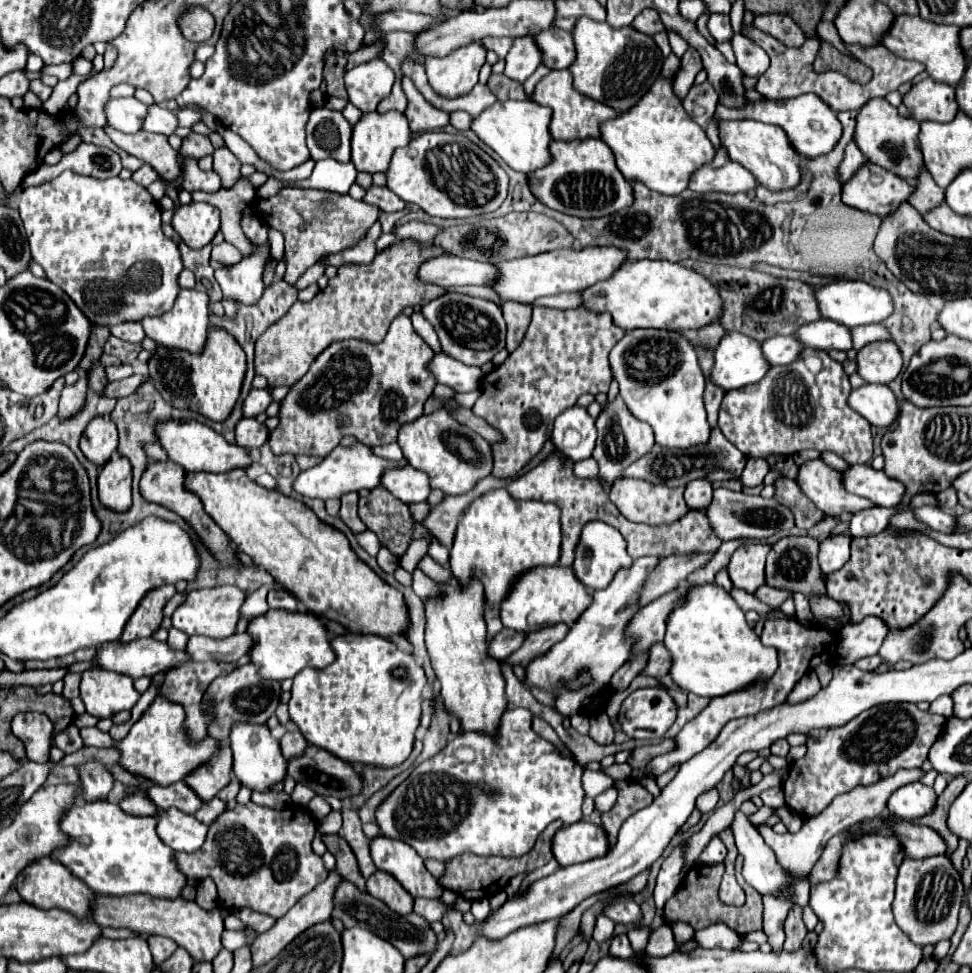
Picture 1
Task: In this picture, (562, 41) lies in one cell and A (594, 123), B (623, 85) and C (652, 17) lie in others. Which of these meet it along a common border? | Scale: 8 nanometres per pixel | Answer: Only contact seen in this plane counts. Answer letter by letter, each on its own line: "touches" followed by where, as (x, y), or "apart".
A: touches (560, 69)
B: touches (575, 50)
C: apart

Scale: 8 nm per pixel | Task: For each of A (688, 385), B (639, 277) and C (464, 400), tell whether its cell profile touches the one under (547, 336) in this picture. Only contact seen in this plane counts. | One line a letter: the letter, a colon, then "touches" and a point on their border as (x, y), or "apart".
A: touches (609, 353)
B: touches (607, 314)
C: touches (477, 397)

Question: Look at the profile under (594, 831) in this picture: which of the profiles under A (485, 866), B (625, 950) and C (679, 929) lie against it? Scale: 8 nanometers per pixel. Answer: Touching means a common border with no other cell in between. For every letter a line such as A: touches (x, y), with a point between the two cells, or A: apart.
A: touches (553, 839)
B: apart
C: apart

